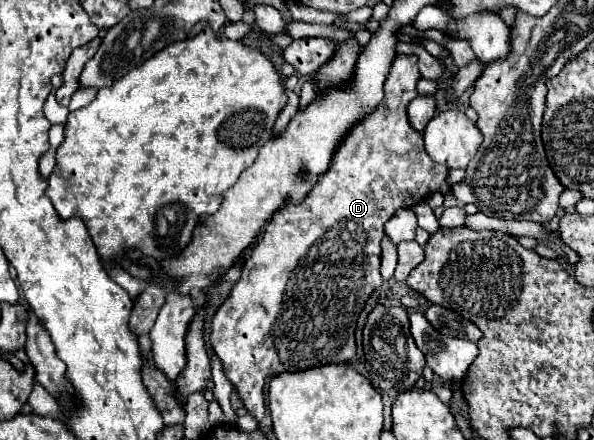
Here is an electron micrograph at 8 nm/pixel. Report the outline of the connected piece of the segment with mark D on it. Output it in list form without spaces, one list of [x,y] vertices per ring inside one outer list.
[[[397,55],[389,79],[385,81],[385,99],[373,115],[363,119],[343,139],[335,151],[333,163],[325,175],[299,205],[285,205],[267,223],[263,235],[243,265],[243,275],[229,297],[213,315],[209,327],[209,345],[223,363],[223,373],[241,397],[243,407],[257,423],[265,417],[263,385],[268,377],[285,371],[303,371],[329,363],[345,363],[355,357],[355,325],[369,295],[381,287],[381,239],[383,225],[401,207],[415,207],[427,193],[447,193],[447,167],[431,161],[425,153],[423,137],[407,121],[407,103],[417,95],[417,57]]]

